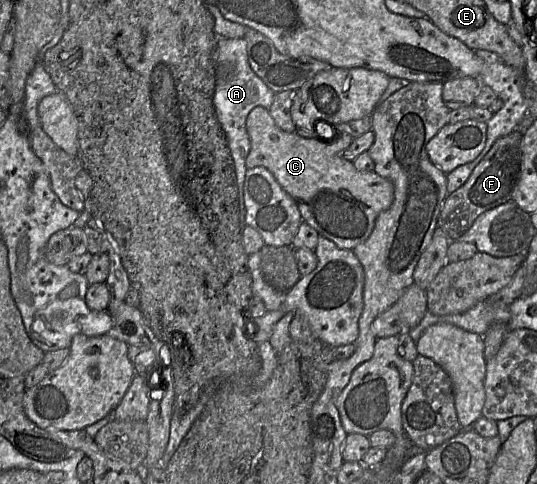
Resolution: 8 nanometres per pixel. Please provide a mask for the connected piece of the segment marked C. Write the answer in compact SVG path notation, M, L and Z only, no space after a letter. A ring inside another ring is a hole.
M256 106L251 110L246 119L246 128L250 138L250 151L245 160L247 169L257 166L262 166L268 169L274 175L282 188L296 201L303 221L315 229L320 236L334 242L338 248L353 250L358 244L366 241L374 229L375 221L378 215L382 211L387 210L392 205L394 200L394 185L392 181L380 176L374 171L359 171L355 168L352 161L346 160L342 156L343 151L350 146L354 139L351 135L340 133L333 140L322 140L320 138L303 138L296 132L287 132L279 128L273 120L269 110L262 106Z

